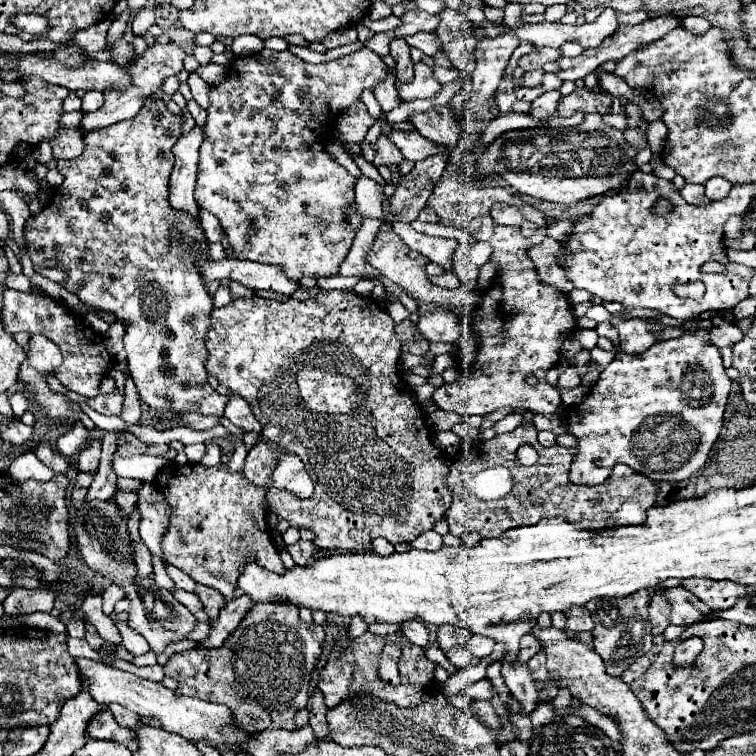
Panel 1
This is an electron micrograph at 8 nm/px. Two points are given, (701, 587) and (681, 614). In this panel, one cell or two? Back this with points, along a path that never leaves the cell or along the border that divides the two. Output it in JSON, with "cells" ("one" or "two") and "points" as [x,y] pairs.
{"cells":"two","points":[[681,586],[685,587],[688,591],[694,593],[694,595],[698,597],[700,601],[706,603],[706,605],[709,606],[709,608],[720,611]]}

